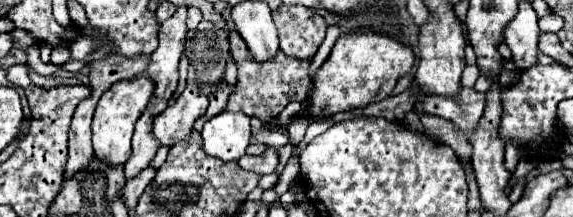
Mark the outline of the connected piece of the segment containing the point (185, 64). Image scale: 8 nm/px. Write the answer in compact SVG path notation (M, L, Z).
M183 54L180 59L179 67L178 67L178 71L179 71L178 85L173 94L173 98L175 98L175 100L179 98L179 96L185 89L187 75L188 75L188 68L189 68L189 59Z

